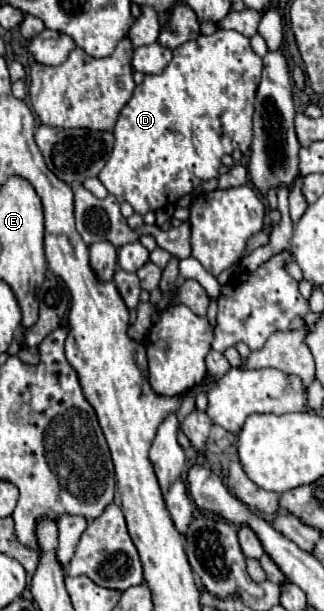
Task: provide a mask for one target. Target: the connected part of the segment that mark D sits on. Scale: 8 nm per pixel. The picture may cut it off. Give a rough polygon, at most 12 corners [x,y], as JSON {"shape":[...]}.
{"shape":[[237,31],[135,87],[99,181],[163,209],[251,147],[261,57]]}

